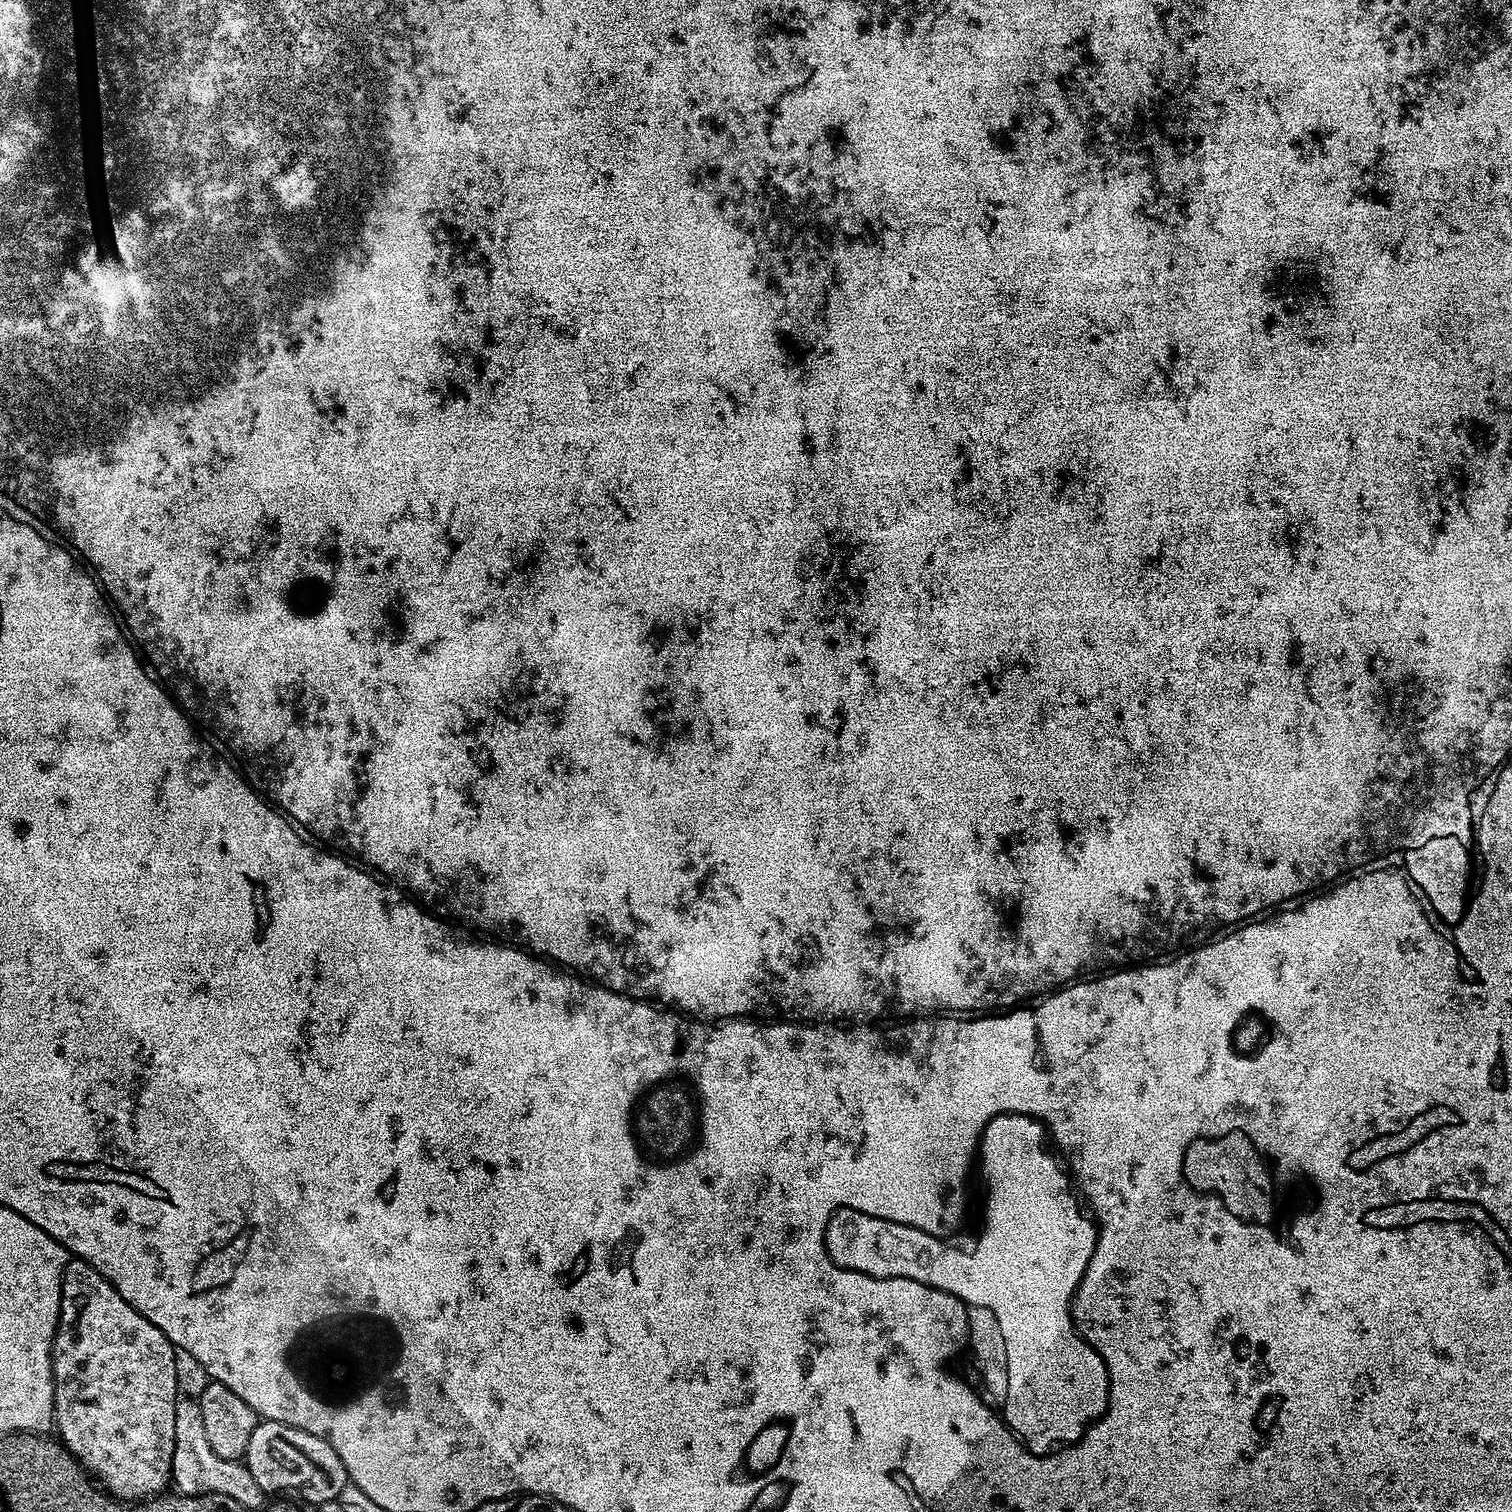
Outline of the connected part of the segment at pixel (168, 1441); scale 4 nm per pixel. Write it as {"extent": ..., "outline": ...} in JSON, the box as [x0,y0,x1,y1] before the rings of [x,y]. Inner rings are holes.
{"extent":[52,1259,178,1500],"outline":[[[69,1259],[64,1271],[62,1282],[62,1302],[60,1303],[60,1325],[56,1327],[56,1337],[52,1343],[52,1381],[54,1382],[54,1428],[65,1448],[76,1455],[80,1465],[84,1467],[107,1491],[121,1500],[146,1500],[150,1496],[159,1496],[169,1487],[172,1478],[172,1463],[174,1462],[174,1406],[178,1399],[176,1393],[176,1356],[177,1349],[151,1324],[98,1270],[94,1270],[85,1260]]]}

